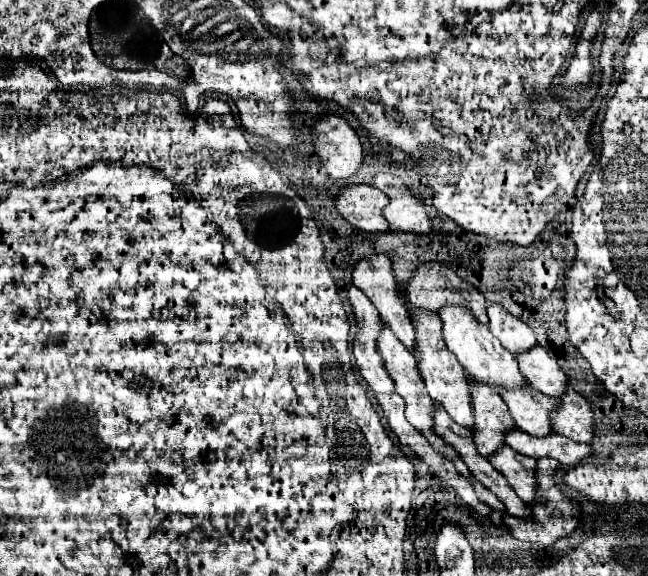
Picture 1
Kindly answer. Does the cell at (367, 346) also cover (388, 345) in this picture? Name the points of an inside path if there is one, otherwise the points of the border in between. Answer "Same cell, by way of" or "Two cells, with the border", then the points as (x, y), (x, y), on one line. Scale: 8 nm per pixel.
Two cells, with the border (384, 325), (383, 329), (380, 329), (377, 346), (379, 354), (383, 358), (384, 367), (386, 367), (389, 376), (393, 379), (396, 393)

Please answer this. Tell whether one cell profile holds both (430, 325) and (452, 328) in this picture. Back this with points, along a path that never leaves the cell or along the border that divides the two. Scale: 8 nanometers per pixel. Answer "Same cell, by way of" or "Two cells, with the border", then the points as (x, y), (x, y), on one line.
Two cells, with the border (438, 315), (442, 322), (442, 333), (447, 343), (447, 348), (455, 354), (456, 359), (459, 359), (469, 379)

